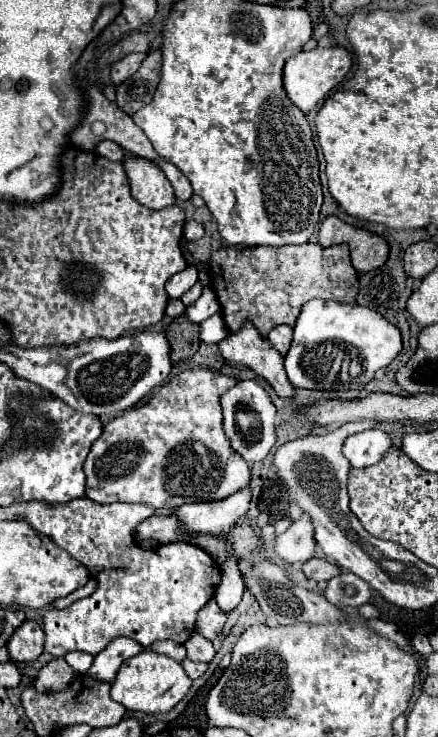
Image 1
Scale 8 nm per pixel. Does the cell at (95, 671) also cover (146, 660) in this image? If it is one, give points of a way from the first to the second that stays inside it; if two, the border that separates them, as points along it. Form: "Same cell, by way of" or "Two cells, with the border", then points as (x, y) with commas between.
Two cells, with the border (111, 683), (114, 683), (122, 664), (128, 658), (137, 656), (145, 649)

